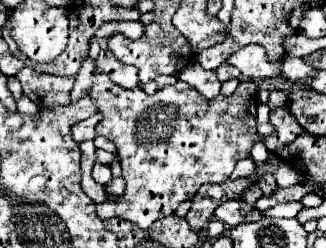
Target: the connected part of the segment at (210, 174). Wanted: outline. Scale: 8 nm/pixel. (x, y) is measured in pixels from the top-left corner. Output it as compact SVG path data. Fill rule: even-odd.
M105 74L95 76L93 82L89 96L103 116L95 130L117 146L125 178L123 196L97 204L97 216L103 220L117 216L145 230L155 220L171 216L179 202L191 200L201 184L229 180L235 164L249 156L257 140L263 140L255 128L257 86L251 80L241 82L233 96L219 94L213 100L203 98L181 80L153 96L145 94L139 86L131 90L121 88ZM175 86L183 94L175 94Z

